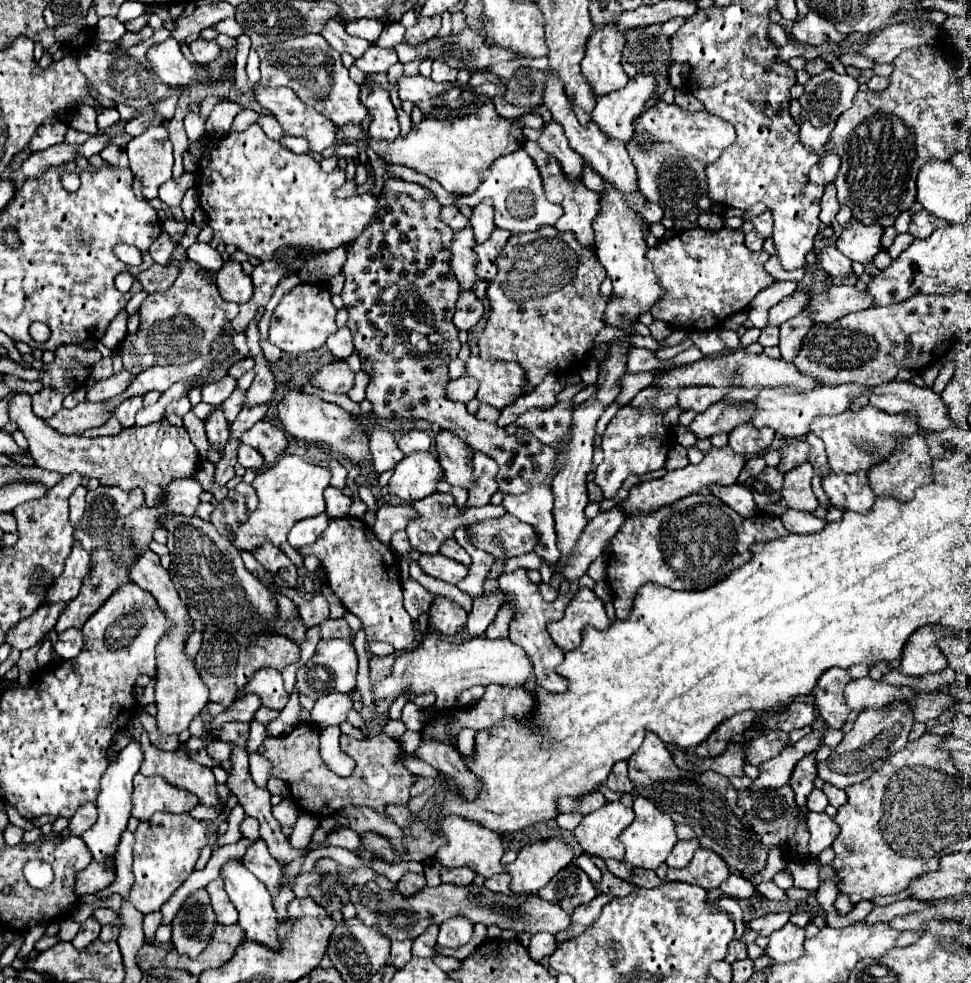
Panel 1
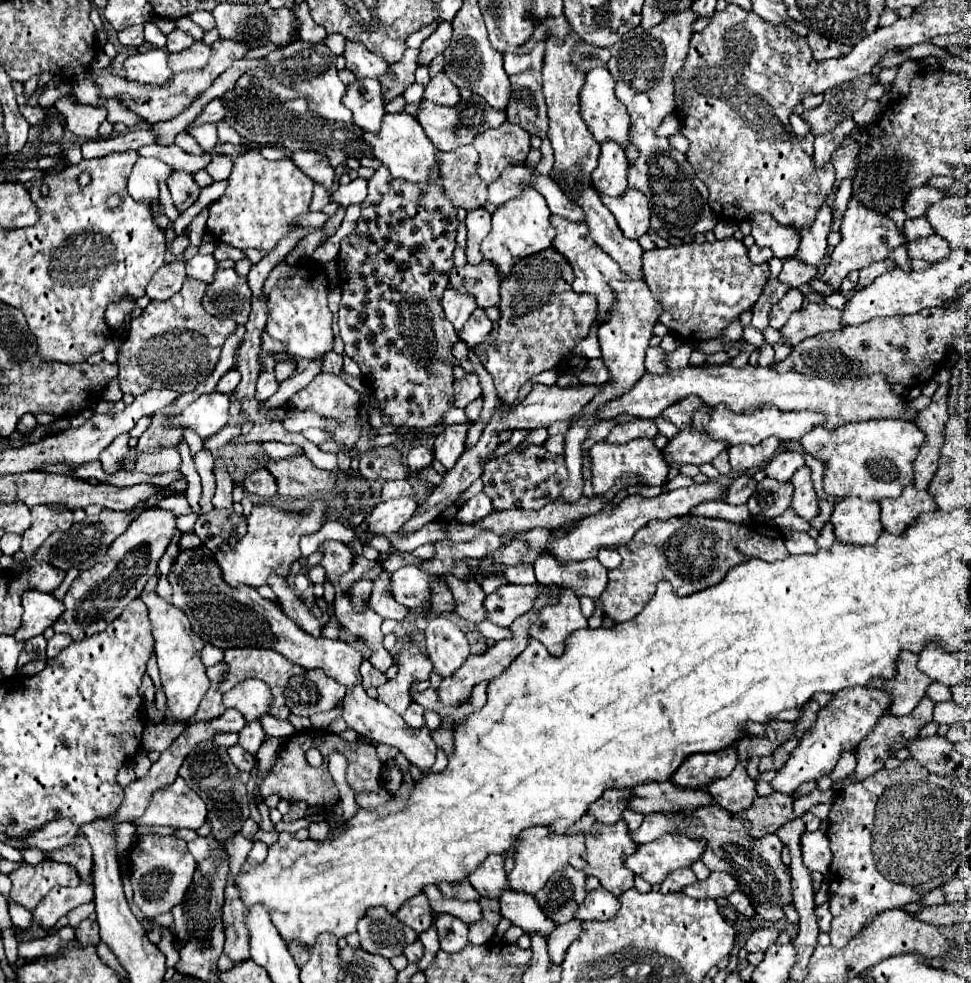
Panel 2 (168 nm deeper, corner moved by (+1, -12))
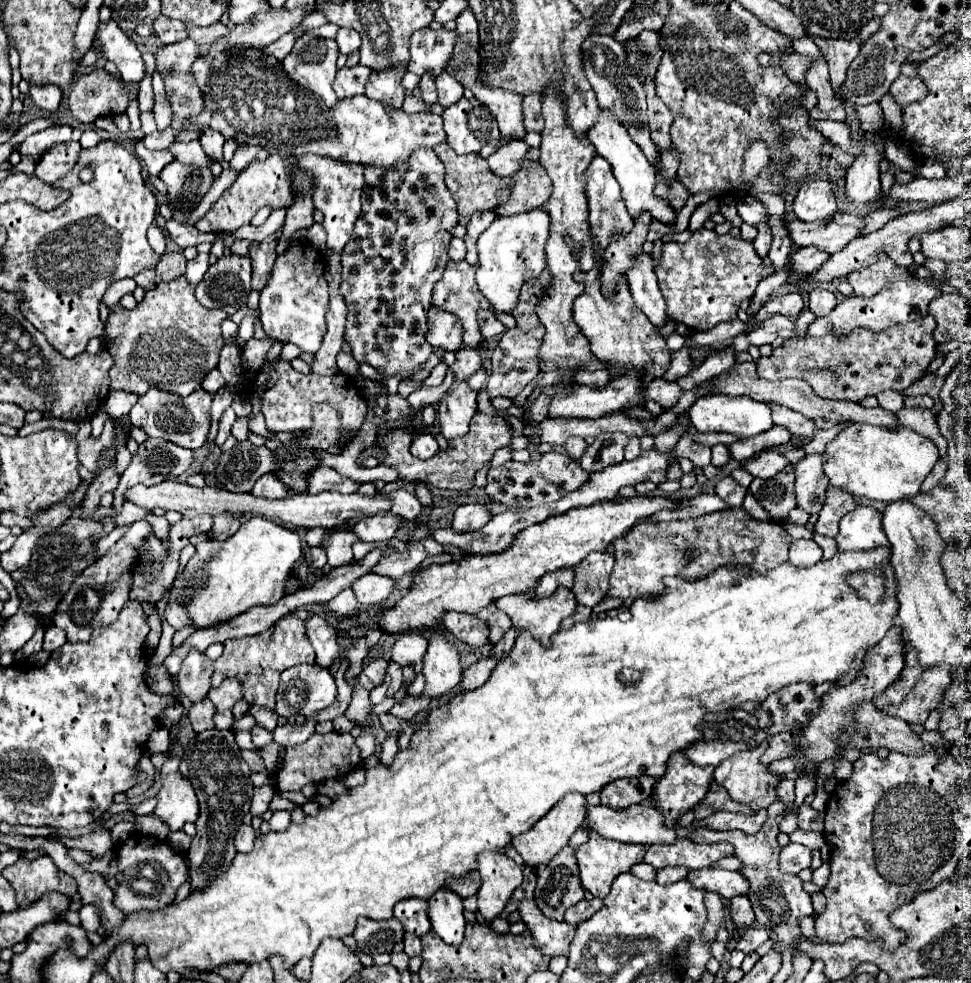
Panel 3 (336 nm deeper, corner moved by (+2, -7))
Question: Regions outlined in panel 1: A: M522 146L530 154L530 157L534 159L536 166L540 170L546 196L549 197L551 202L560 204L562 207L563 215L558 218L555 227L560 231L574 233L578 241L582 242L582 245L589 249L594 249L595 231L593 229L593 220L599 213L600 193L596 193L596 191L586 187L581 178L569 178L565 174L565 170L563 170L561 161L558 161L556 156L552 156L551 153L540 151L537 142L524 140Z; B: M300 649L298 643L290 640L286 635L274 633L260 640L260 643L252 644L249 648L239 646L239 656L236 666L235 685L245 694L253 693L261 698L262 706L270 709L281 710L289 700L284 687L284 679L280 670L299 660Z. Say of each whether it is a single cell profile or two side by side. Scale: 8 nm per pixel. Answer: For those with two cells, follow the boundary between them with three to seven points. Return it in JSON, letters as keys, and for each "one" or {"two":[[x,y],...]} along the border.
{"A":"one","B":{"two":[[279,671],[272,667],[260,668],[247,681],[243,690]]}}

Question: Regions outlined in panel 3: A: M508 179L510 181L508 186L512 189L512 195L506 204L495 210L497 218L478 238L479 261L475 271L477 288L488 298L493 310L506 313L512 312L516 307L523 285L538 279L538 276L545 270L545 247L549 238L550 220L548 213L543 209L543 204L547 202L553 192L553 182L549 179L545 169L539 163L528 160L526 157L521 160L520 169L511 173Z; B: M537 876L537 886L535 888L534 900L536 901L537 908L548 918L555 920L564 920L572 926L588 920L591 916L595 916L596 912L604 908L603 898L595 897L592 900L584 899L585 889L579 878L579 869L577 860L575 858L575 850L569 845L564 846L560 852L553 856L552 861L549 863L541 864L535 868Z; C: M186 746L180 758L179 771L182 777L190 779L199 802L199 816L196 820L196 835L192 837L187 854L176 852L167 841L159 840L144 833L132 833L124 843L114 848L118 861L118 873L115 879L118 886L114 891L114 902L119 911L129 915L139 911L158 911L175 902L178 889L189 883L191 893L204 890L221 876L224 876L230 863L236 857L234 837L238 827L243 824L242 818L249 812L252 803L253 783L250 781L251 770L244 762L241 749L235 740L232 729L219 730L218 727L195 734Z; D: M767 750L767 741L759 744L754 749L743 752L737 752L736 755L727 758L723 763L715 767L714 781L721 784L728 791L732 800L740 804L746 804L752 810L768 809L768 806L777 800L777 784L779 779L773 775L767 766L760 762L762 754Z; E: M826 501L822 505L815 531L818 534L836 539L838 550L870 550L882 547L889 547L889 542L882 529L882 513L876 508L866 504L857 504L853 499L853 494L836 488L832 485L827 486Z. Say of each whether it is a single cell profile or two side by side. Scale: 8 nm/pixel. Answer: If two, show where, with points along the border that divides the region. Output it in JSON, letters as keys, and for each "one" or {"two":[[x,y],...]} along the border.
{"A":{"two":[[542,205],[537,205],[527,211],[497,216]]},"B":{"two":[[583,899],[569,907],[564,912],[563,919]]},"C":{"two":[[186,854],[188,868],[188,881]]},"D":"one","E":{"two":[[857,505],[839,520],[835,537]]}}

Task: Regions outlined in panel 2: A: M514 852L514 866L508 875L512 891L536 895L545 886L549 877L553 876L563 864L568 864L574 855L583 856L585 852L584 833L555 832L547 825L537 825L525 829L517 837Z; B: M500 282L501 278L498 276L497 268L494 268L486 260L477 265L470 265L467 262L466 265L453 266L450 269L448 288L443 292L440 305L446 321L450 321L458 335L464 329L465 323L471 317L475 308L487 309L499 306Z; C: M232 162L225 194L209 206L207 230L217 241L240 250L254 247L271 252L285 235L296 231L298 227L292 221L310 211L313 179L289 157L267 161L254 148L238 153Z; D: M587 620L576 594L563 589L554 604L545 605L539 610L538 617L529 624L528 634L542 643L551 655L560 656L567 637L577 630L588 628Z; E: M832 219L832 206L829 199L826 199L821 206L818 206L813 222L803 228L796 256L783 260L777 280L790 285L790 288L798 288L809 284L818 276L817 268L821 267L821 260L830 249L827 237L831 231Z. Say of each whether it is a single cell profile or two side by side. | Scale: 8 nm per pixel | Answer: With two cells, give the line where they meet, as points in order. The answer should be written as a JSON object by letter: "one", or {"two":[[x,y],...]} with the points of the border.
{"A":"one","B":{"two":[[448,288],[462,295],[469,295],[476,307]]},"C":"one","D":"one","E":{"two":[[796,257],[812,264],[816,268]]}}

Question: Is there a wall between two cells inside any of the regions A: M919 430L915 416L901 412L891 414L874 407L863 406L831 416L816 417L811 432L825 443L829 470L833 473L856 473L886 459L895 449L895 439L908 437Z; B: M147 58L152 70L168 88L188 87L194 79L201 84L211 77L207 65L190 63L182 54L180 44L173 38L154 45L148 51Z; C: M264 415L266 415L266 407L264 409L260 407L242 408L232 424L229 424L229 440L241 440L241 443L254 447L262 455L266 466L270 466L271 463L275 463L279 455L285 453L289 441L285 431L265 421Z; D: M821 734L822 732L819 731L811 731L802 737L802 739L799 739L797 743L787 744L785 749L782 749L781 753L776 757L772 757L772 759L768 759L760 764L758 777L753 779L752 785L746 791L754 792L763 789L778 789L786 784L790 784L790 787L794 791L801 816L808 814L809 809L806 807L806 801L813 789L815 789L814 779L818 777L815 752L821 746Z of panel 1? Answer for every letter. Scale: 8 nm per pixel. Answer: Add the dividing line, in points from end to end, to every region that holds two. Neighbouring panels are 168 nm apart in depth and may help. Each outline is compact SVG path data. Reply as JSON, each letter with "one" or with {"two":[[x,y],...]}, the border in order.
{"A":"one","B":"one","C":{"two":[[263,420],[257,420],[241,436],[241,439]]},"D":{"two":[[814,752],[812,750],[806,753],[794,765],[788,779],[789,783]]}}

